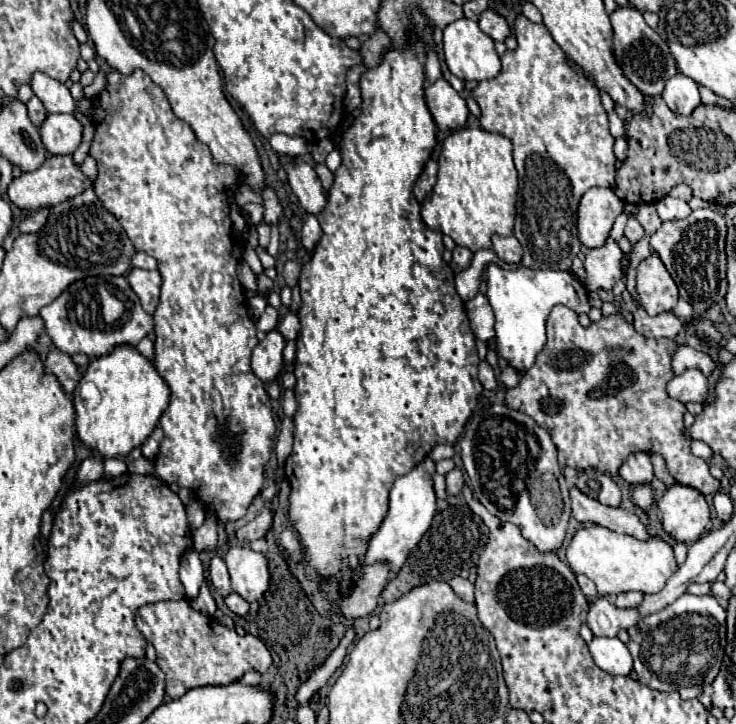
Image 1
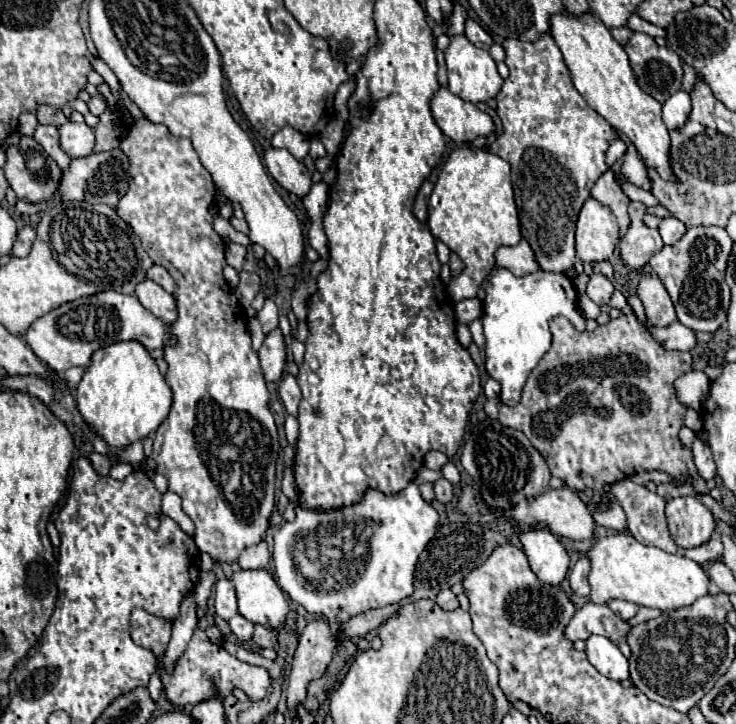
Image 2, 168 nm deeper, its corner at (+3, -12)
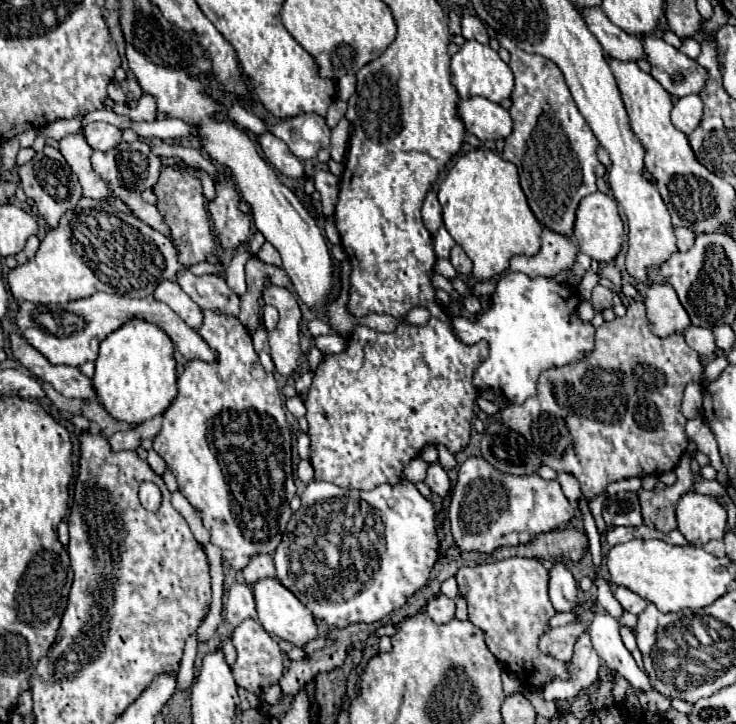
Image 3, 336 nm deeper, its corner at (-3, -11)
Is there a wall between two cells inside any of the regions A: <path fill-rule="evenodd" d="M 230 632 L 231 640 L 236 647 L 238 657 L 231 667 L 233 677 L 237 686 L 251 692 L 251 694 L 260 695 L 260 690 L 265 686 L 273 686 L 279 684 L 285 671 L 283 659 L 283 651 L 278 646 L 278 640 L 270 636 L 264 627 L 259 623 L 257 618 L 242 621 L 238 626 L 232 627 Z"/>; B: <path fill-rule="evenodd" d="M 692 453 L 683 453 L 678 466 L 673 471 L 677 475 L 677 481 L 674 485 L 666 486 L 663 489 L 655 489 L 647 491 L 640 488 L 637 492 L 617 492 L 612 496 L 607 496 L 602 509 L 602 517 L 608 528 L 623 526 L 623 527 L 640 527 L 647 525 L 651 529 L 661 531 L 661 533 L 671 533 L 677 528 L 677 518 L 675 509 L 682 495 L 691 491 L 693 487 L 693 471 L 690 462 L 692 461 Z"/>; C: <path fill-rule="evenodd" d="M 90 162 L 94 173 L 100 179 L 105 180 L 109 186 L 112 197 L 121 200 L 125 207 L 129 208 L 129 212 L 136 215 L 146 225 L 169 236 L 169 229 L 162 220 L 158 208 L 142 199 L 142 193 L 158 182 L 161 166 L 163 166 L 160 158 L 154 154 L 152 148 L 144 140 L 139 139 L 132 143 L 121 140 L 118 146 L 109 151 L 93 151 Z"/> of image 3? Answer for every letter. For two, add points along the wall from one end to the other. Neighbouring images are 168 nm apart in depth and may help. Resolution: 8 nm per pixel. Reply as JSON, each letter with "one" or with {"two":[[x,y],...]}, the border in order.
{"A":"one","B":{"two":[[635,492],[639,508],[643,523]]},"C":"one"}

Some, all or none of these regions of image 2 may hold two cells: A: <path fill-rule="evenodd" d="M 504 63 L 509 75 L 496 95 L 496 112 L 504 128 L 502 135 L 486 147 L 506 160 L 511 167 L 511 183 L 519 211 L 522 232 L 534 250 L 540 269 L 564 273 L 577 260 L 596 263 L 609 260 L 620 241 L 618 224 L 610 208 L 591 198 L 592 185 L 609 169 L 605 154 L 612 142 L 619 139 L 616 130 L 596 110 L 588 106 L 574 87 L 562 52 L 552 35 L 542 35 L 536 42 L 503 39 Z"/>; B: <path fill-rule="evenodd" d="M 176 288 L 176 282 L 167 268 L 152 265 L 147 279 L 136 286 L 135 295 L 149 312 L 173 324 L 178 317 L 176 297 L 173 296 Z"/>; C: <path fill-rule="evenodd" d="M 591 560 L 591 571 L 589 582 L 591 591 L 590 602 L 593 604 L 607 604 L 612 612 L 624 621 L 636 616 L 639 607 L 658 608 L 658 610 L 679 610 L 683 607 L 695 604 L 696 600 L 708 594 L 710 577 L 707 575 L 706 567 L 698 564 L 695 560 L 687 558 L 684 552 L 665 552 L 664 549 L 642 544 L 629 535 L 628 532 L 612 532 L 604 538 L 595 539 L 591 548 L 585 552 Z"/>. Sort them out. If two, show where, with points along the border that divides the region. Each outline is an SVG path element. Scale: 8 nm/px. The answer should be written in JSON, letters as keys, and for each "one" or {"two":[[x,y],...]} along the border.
{"A":{"two":[[590,197],[581,205],[575,222],[574,248],[577,259]]},"B":{"two":[[147,279],[155,281],[172,294]]},"C":{"two":[[606,603],[612,598],[621,598],[633,601],[638,607]]}}

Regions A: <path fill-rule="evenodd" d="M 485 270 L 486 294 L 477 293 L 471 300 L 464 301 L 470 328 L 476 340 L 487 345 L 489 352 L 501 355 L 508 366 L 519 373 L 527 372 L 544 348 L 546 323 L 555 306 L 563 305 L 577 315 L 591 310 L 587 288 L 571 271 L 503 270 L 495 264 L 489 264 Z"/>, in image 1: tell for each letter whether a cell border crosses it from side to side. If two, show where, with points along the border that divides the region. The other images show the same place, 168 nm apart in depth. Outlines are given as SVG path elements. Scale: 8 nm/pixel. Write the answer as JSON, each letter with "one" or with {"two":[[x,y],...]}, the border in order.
{"A":{"two":[[484,294],[493,312],[496,352]]}}

